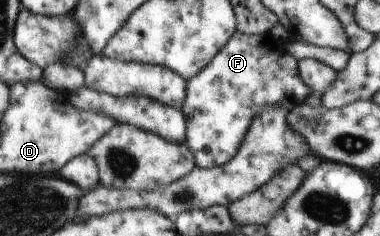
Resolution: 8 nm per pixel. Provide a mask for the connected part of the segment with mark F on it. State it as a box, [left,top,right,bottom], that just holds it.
[182,31,312,168]

